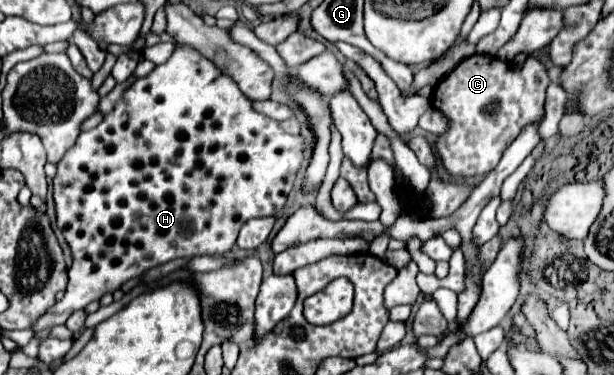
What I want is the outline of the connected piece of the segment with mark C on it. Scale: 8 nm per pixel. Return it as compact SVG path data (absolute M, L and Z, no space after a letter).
M470 55L442 83L434 87L432 107L448 119L446 133L438 135L434 149L444 169L456 179L488 175L506 147L526 125L544 119L544 95L550 83L546 67L532 55L522 67L492 55Z

